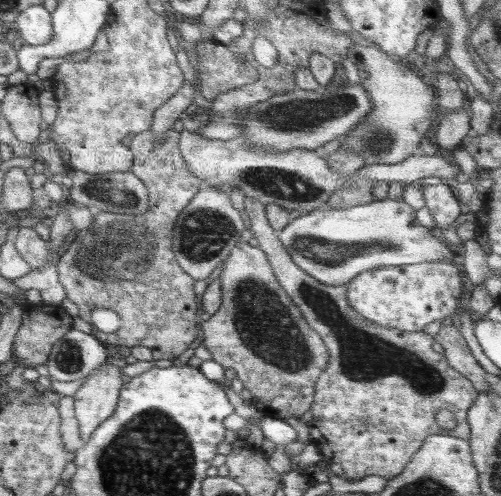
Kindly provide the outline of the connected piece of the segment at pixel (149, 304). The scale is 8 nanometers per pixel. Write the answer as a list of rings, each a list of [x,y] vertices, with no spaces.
[[[169,128],[164,133],[164,140],[158,144],[151,130],[145,130],[131,137],[127,152],[133,155],[133,165],[130,169],[148,189],[148,208],[140,215],[123,215],[121,212],[94,211],[93,223],[83,231],[77,232],[75,240],[61,257],[57,257],[58,278],[65,289],[65,299],[77,305],[79,316],[85,322],[97,309],[111,309],[119,315],[121,327],[113,333],[103,333],[93,328],[92,335],[99,342],[105,341],[111,345],[127,347],[148,347],[152,360],[172,360],[189,348],[196,338],[197,295],[194,292],[193,279],[183,271],[174,258],[172,247],[173,230],[178,215],[204,186],[203,181],[195,177],[181,155],[179,147],[180,133]]]

